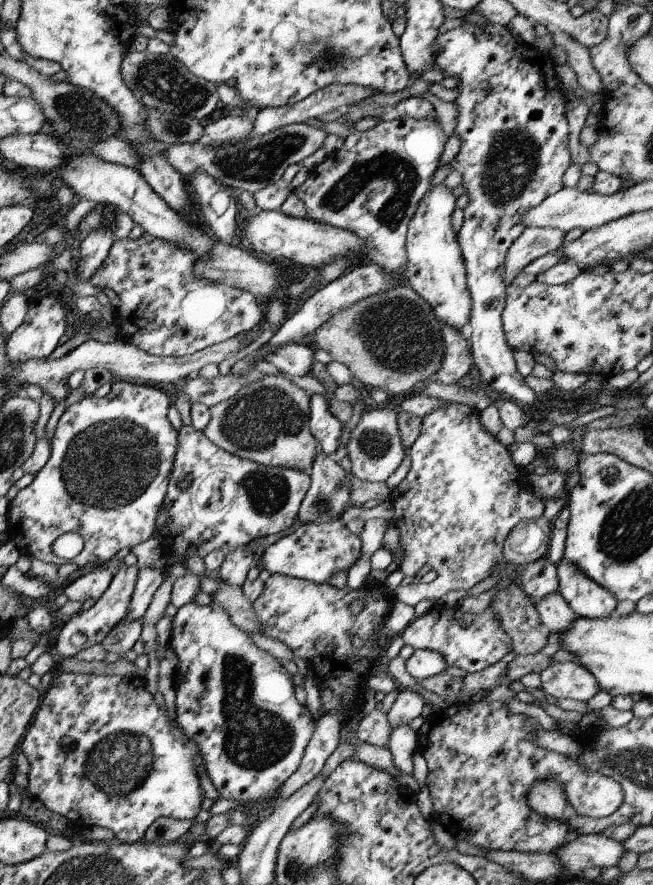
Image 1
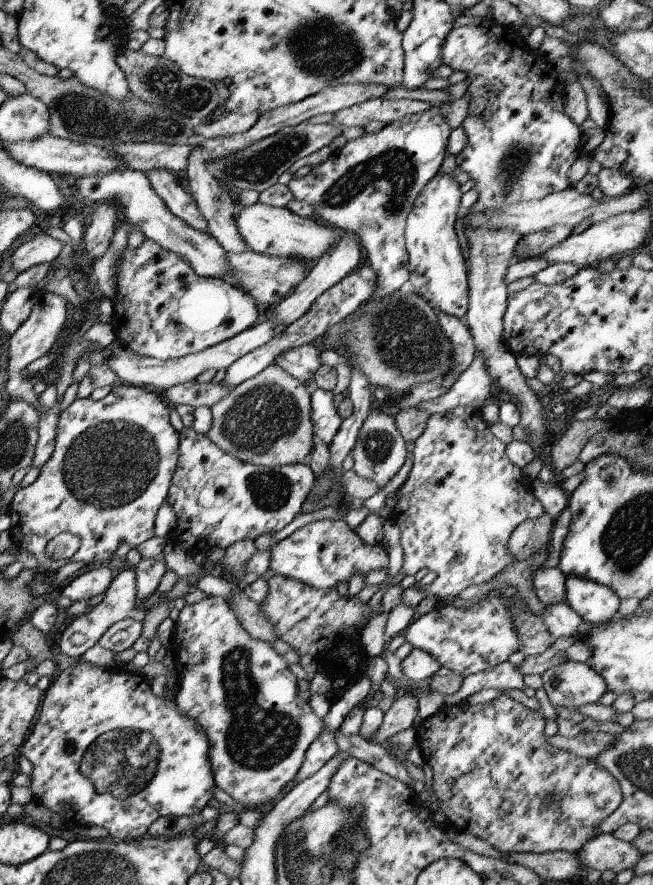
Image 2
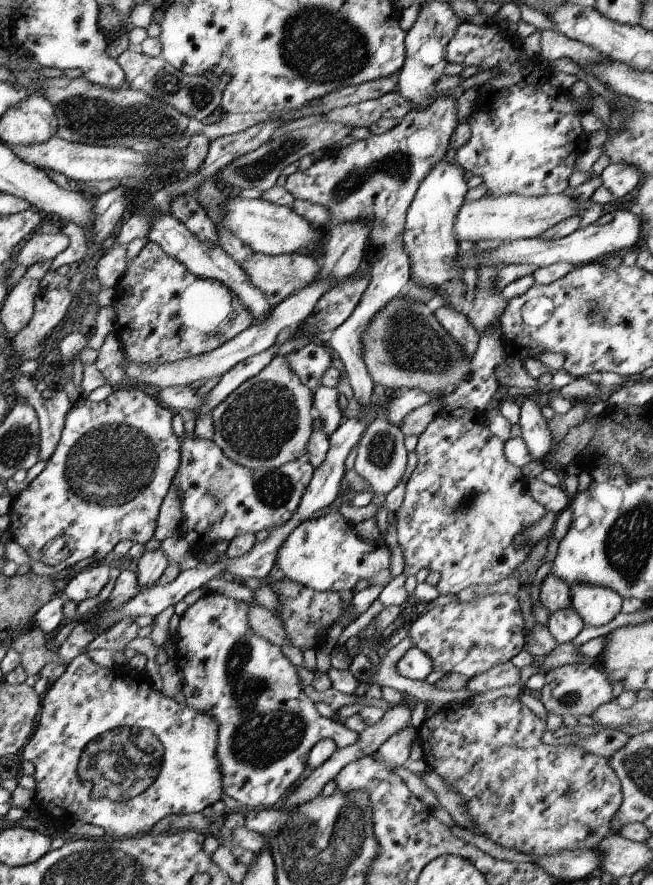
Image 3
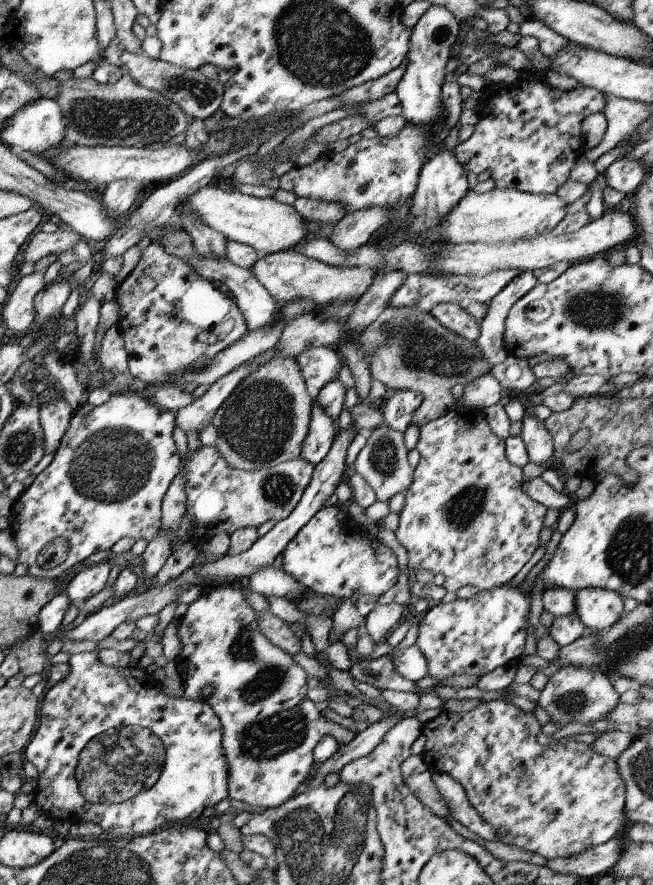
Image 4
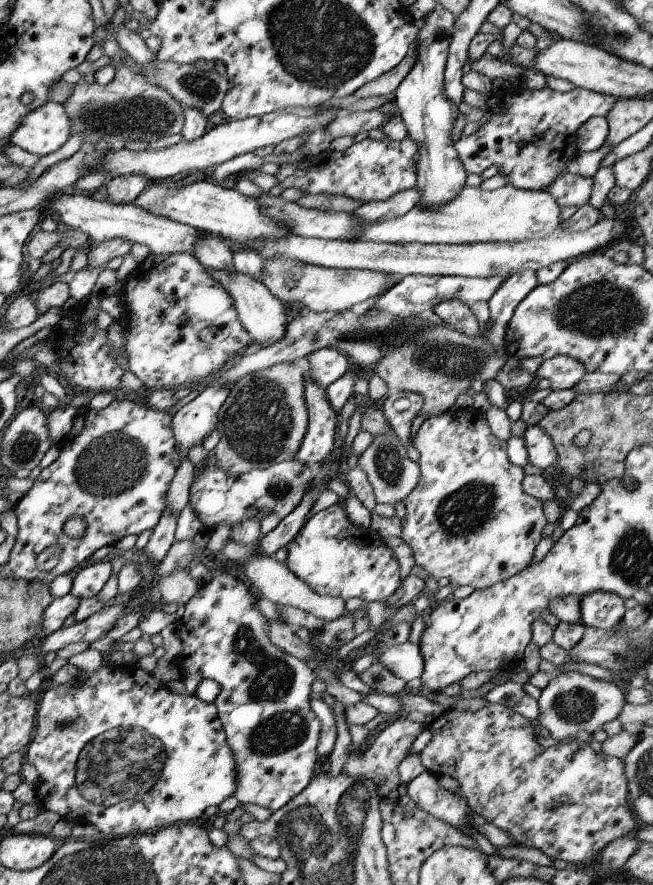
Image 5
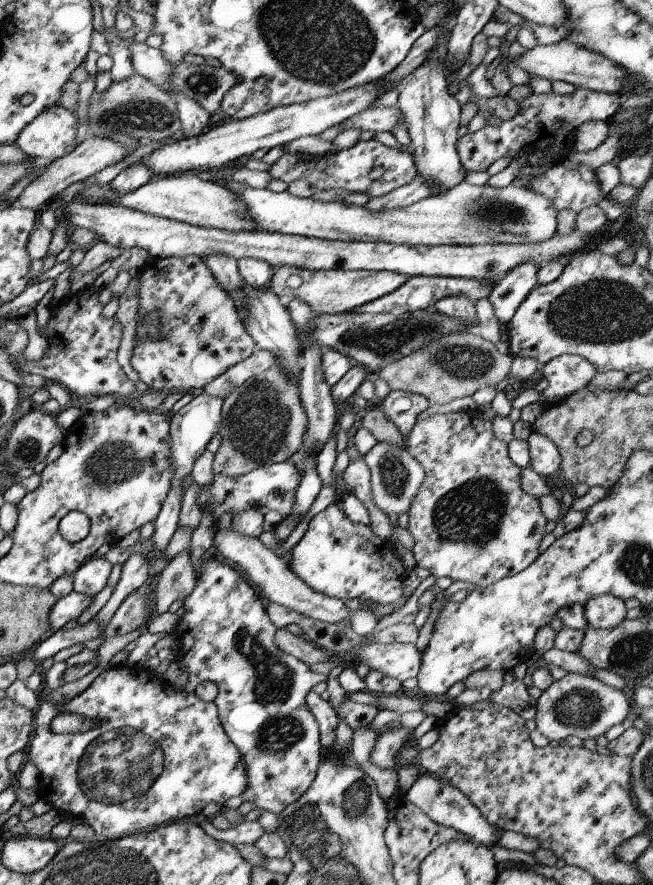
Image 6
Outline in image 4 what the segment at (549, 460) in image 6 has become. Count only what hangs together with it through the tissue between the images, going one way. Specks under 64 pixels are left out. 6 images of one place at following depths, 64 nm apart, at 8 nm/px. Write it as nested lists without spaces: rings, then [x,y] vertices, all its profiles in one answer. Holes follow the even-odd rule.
[[[523,416],[523,428],[521,428],[521,440],[525,444],[527,456],[531,462],[545,466],[545,462],[549,462],[549,458],[553,456],[555,448],[553,448],[553,438],[547,432],[545,424],[531,418],[531,416]]]

